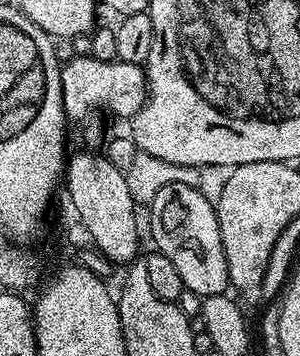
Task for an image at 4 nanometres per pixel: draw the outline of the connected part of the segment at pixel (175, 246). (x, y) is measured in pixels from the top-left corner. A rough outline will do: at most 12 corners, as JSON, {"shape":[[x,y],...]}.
{"shape":[[194,184],[148,203],[153,245],[186,290],[227,293],[218,211]]}

